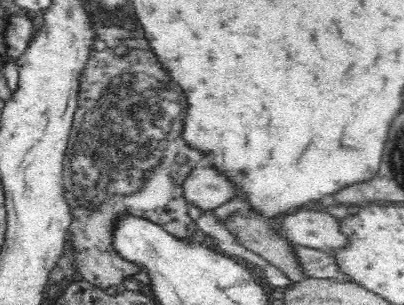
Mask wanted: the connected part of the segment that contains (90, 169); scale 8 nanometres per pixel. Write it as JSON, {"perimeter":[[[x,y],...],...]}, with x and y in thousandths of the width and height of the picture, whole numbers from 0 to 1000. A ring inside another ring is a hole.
{"perimeter":[[[324,157],[292,184],[280,161],[225,164],[215,223],[200,246],[193,354],[163,466],[153,544],[158,646],[173,675],[178,734],[173,787],[181,846],[200,905],[250,948],[300,931],[349,879],[314,862],[277,810],[277,728],[304,695],[347,708],[394,734],[428,774],[468,784],[488,757],[483,725],[465,698],[468,675],[453,656],[453,590],[488,544],[517,548],[512,525],[483,489],[465,485],[446,459],[448,400],[455,387],[458,331],[448,295],[428,295],[403,223],[384,210],[374,170]]]}

